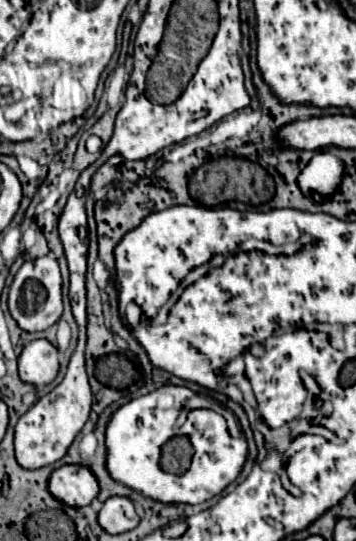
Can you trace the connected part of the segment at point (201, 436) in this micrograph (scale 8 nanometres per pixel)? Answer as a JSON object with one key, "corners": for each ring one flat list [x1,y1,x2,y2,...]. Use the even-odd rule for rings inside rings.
{"corners":[[163,385,157,391,137,397,117,409,107,425,107,469,115,481,161,503,197,505,219,495,239,477,247,459,247,441,231,437,225,419,219,413,205,409,191,409,189,417,181,425,181,435,189,435,195,449,191,467,183,475,167,473,161,469,161,447,174,436,172,433,177,435,175,421,189,397,193,397,193,391,187,387],[199,411,201,415,193,415]]}

